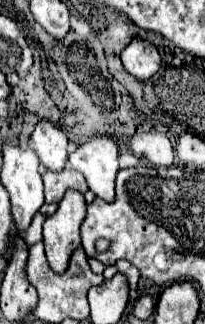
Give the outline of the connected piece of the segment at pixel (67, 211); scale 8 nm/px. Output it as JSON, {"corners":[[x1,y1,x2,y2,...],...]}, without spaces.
{"corners":[[66,192,56,214,44,222,44,248,48,264,62,274,68,268,72,252,80,246,80,224,86,218,86,200,80,192]]}

